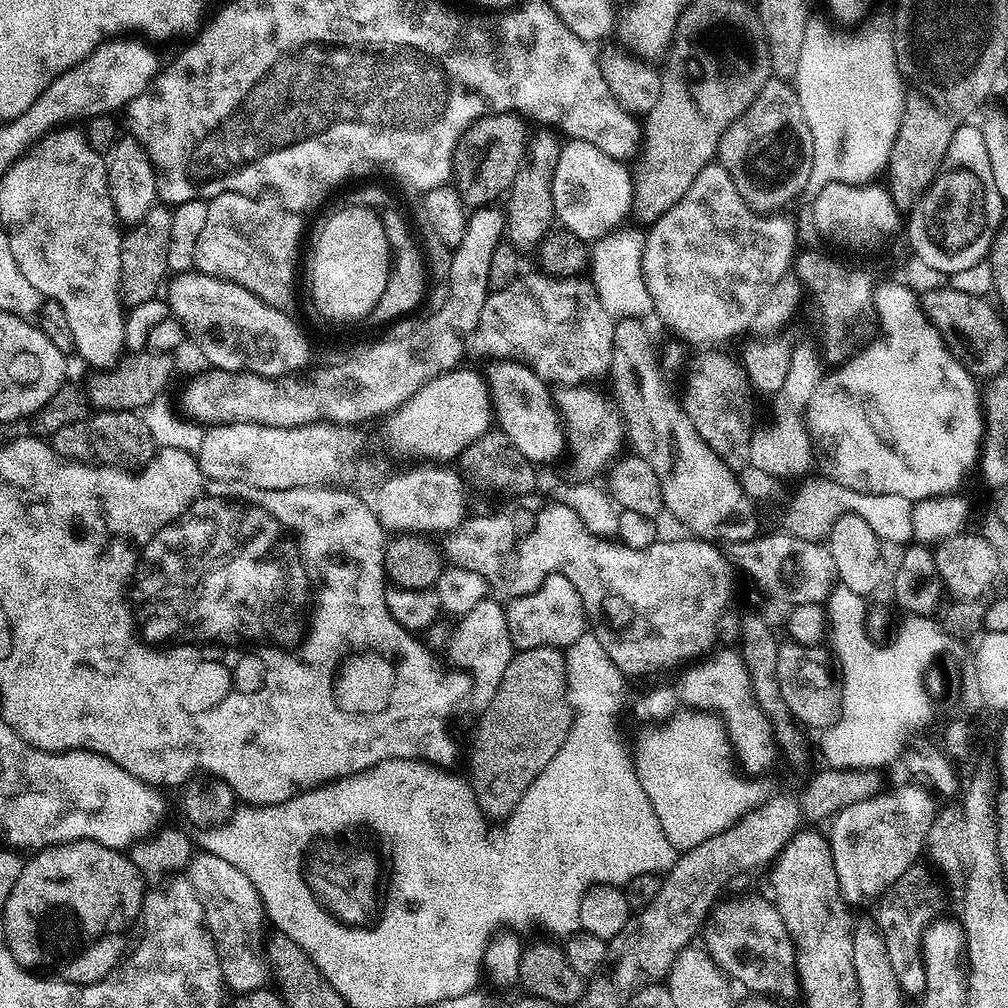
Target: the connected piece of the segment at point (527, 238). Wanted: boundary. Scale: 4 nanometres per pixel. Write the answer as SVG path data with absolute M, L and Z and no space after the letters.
M533 131L531 133L526 145L526 162L520 165L514 182L506 193L506 199L508 199L508 204L506 203L506 240L520 254L535 253L550 231L552 216L554 220L554 170L558 166L562 140L555 136L555 131L544 131L548 132Z

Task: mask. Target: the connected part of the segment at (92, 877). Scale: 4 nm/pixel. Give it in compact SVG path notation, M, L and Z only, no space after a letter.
M75 840L74 842L70 842L69 844L53 844L47 848L41 848L39 851L35 853L36 856L31 861L30 859L25 863L24 869L22 870L22 874L18 874L18 882L14 882L14 890L10 890L10 894L8 895L8 901L6 902L6 906L2 910L2 916L4 916L4 936L8 941L6 941L6 947L9 952L11 952L14 959L26 969L29 970L47 970L49 973L55 974L61 980L67 980L69 984L73 986L87 986L95 982L96 980L102 979L107 972L111 972L113 968L116 967L117 964L120 963L122 957L126 952L126 944L124 948L124 935L128 932L128 927L135 925L137 923L138 917L140 915L140 908L144 904L144 898L146 895L146 885L144 883L144 879L142 878L142 874L138 870L138 866L134 866L134 862L132 861L131 855L125 854L119 848L111 848L110 846L102 846L98 842L94 842L93 840Z

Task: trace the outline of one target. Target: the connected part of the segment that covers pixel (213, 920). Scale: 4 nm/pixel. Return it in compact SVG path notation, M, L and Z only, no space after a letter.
M203 850L197 851L193 855L189 861L186 875L198 894L198 902L202 902L202 914L204 915L210 938L216 947L220 969L224 975L225 989L232 994L257 992L263 989L270 980L270 964L266 959L266 942L264 946L266 913L258 890L254 890L250 878L246 878L246 874L242 874L242 870L237 870L235 866L230 866L230 862L222 862L222 858L218 858L212 852Z

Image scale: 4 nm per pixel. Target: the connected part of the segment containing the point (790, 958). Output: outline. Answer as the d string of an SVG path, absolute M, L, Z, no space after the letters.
M744 892L724 900L704 924L702 948L725 977L737 980L752 994L771 996L781 1001L797 999L800 982L796 979L796 948L767 895Z

